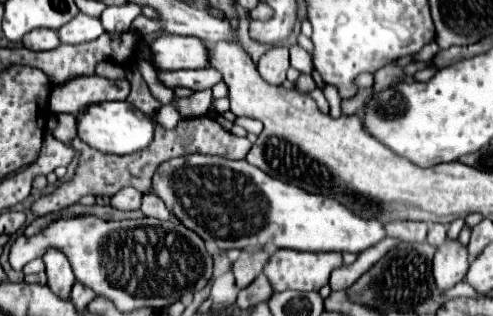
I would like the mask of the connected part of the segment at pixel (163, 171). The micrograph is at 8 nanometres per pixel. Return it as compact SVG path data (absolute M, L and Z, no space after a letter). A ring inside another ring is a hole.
M188 154L164 162L154 174L154 194L212 250L258 250L266 244L300 252L360 254L386 238L384 224L362 218L334 198L310 194L298 186L270 178L246 160Z

